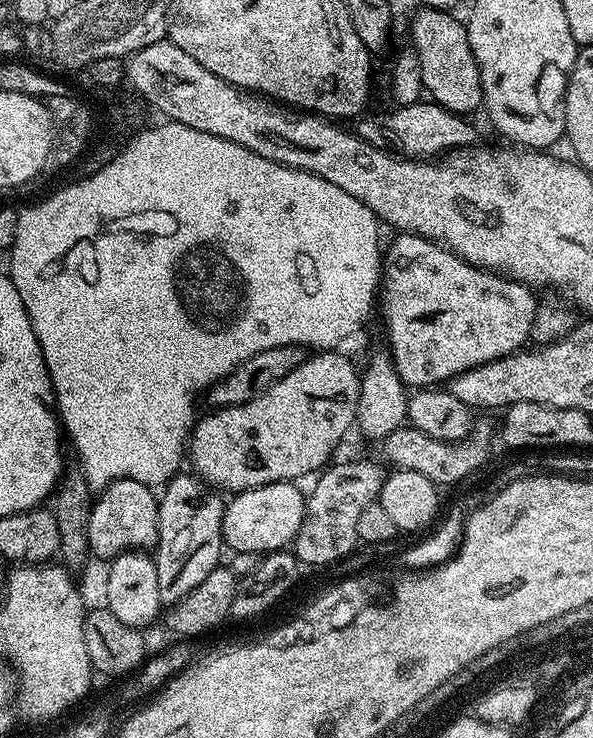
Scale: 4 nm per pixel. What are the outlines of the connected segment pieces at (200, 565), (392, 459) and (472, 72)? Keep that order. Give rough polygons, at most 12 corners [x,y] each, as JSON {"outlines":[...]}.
{"outlines":[[[195,475],[163,485],[154,559],[164,606],[221,563],[225,501]],[[417,428],[378,448],[393,469],[456,484],[487,462],[488,428],[451,444]],[[417,7],[423,91],[457,114],[484,102],[465,21]]]}

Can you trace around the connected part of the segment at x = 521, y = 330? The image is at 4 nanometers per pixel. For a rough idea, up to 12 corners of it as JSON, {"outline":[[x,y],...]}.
{"outline":[[400,232],[378,312],[409,389],[529,343],[533,289]]}

